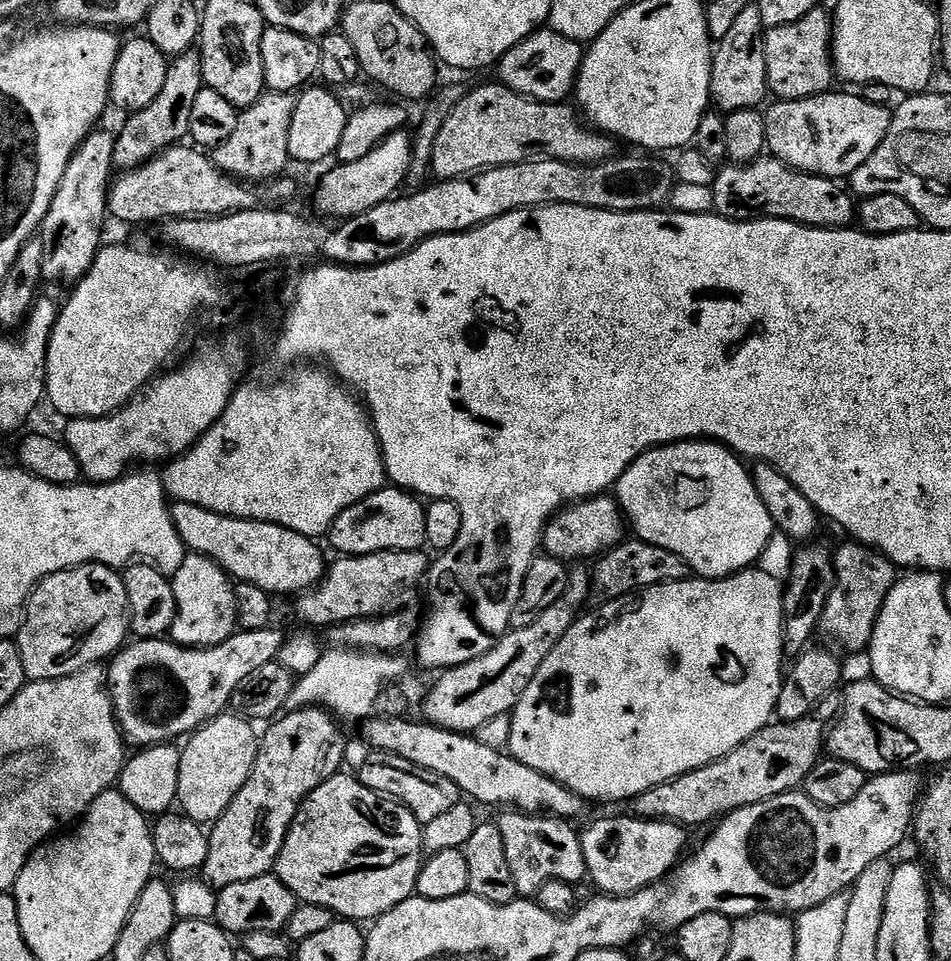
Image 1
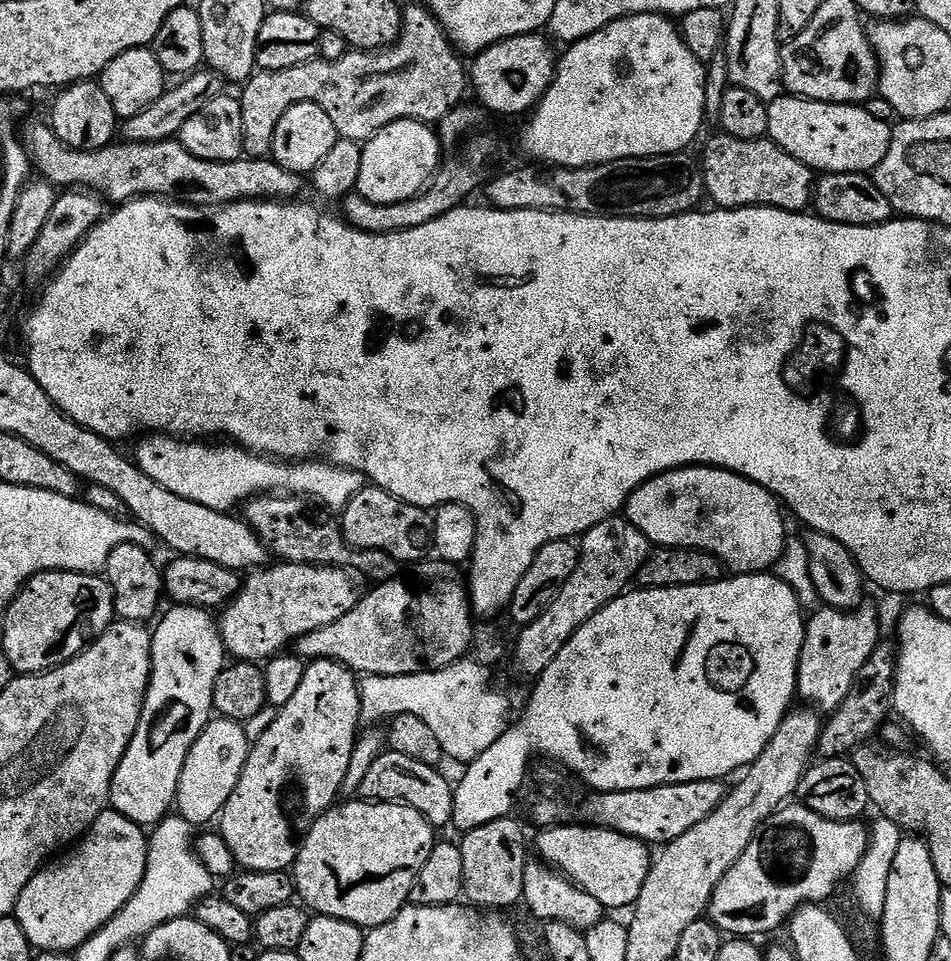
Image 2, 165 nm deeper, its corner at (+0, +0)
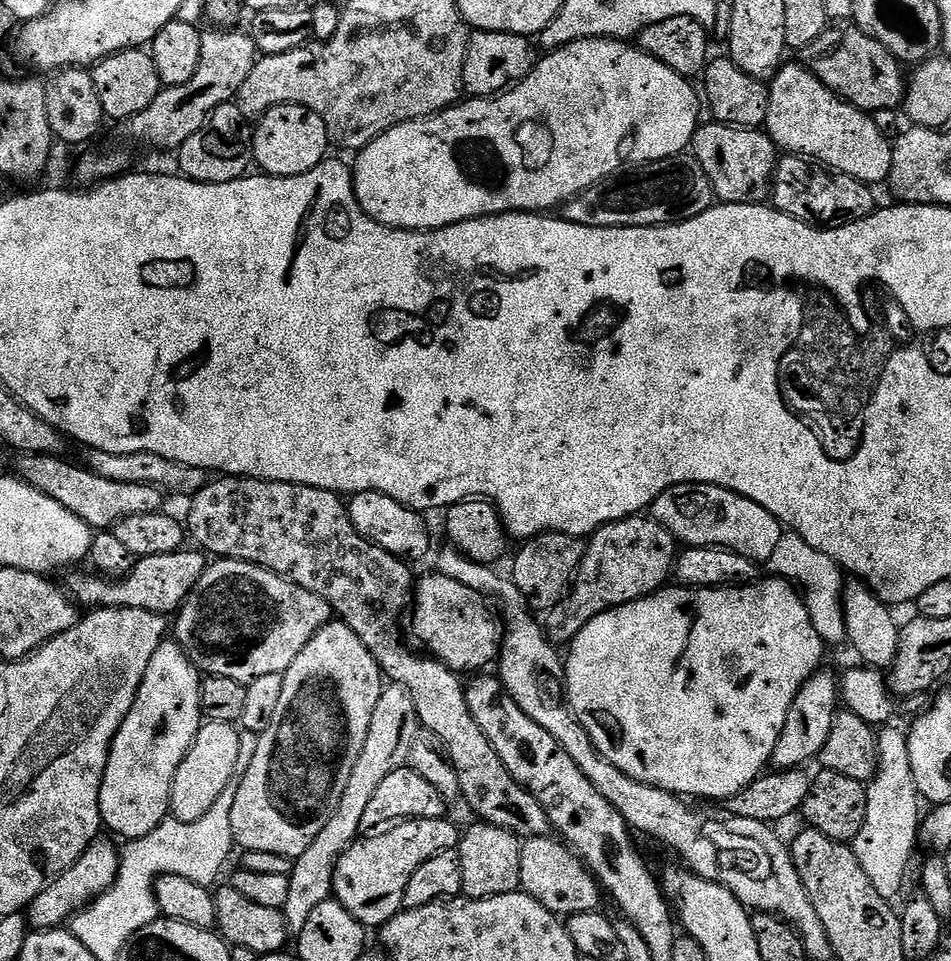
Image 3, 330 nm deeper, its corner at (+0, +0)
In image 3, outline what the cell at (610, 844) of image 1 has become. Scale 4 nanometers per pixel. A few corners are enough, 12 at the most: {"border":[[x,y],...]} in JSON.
{"border":[[551,835],[520,845],[520,887],[555,916],[601,907],[587,864]]}

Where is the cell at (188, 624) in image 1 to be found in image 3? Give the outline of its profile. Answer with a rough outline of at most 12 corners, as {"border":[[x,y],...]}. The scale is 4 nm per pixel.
{"border":[[154,650],[106,762],[100,819],[137,840],[169,819],[202,723],[202,673]]}

